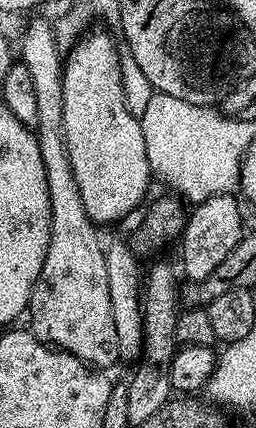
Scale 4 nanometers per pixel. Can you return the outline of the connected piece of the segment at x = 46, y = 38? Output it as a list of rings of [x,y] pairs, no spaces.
[[[36,18],[24,30],[24,39],[18,42],[18,54],[24,66],[29,69],[34,84],[34,97],[38,103],[38,124],[34,128],[38,148],[42,152],[42,164],[46,168],[46,188],[50,192],[50,244],[42,264],[42,272],[32,290],[30,329],[45,344],[59,348],[65,354],[72,354],[81,362],[93,368],[108,368],[118,362],[118,332],[114,332],[114,316],[110,313],[110,284],[106,284],[106,249],[100,243],[97,223],[90,220],[86,204],[82,204],[82,192],[78,180],[74,180],[74,168],[70,168],[70,156],[66,148],[64,120],[62,118],[62,80],[64,63],[62,48],[56,42],[56,32],[51,21]]]

